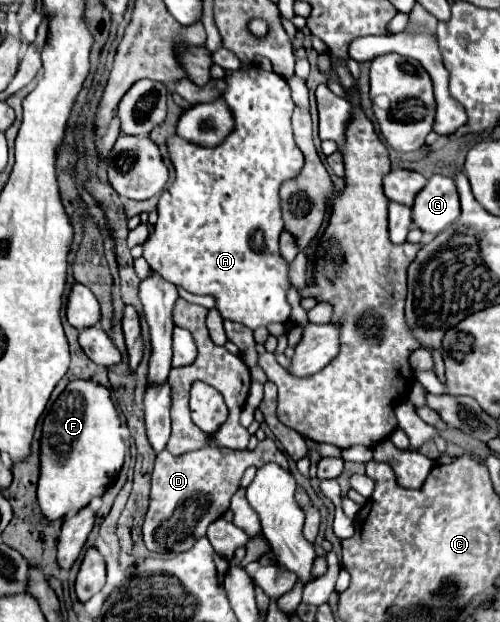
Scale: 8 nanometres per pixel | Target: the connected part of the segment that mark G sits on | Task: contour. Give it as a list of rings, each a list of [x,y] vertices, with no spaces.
[[[435,174],[427,186],[417,194],[413,204],[413,222],[423,232],[437,236],[461,216],[461,204],[455,180],[451,176]]]

